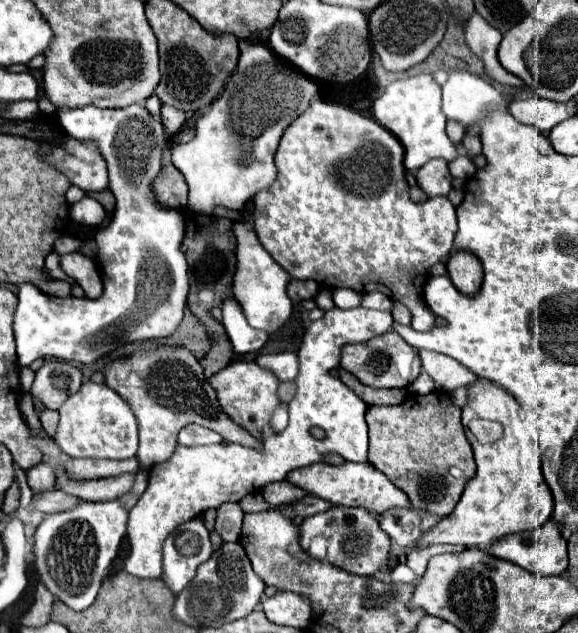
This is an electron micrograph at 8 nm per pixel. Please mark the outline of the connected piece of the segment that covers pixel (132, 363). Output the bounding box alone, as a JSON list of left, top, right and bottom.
[104,344,260,470]

